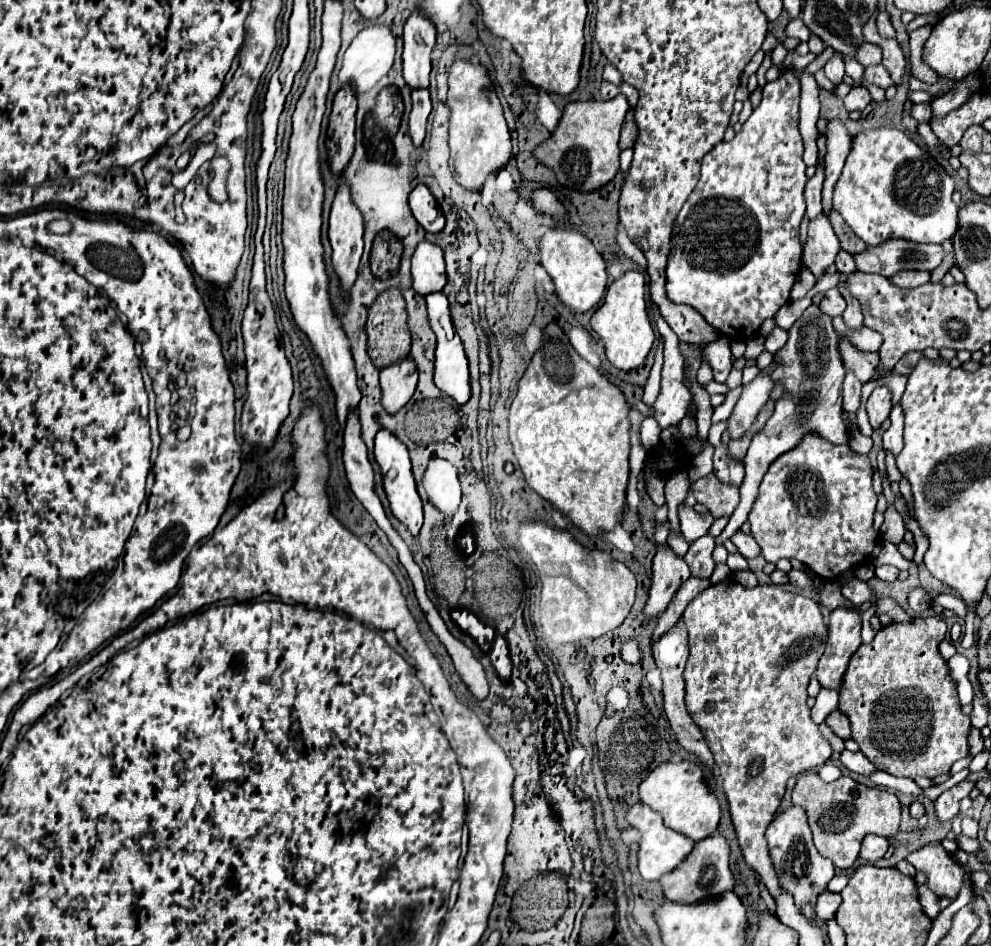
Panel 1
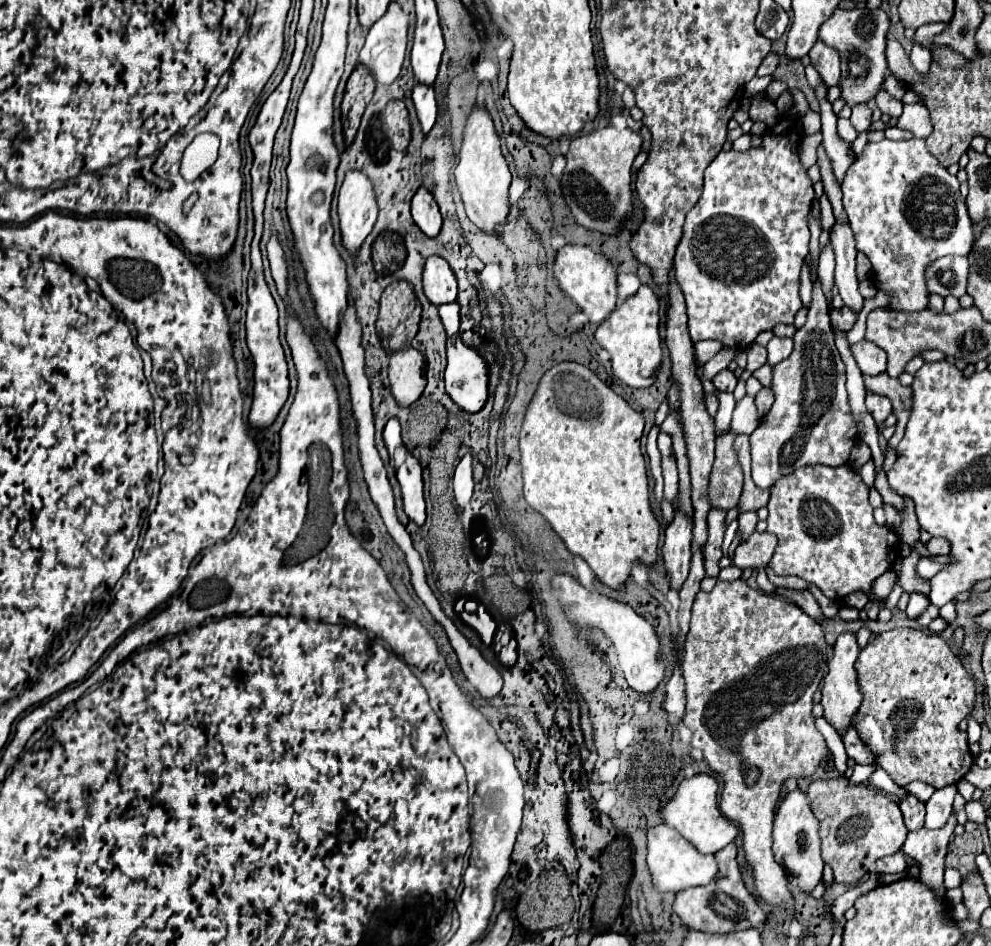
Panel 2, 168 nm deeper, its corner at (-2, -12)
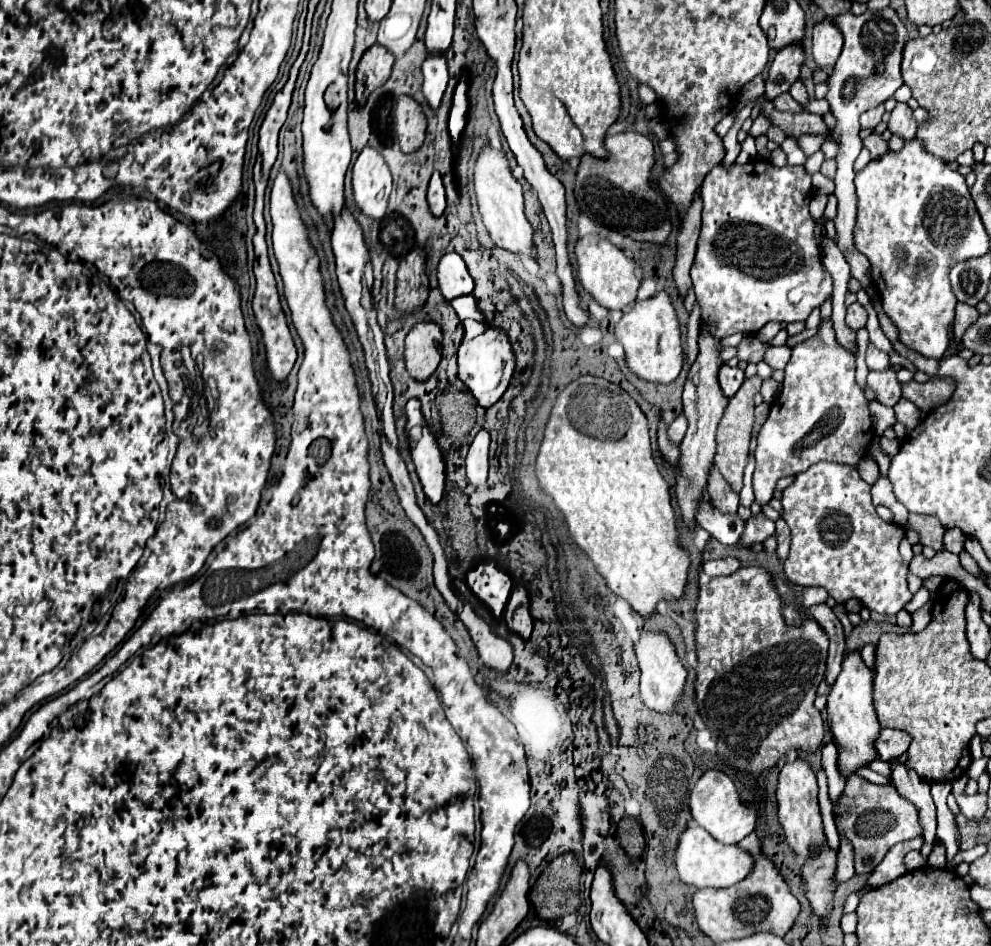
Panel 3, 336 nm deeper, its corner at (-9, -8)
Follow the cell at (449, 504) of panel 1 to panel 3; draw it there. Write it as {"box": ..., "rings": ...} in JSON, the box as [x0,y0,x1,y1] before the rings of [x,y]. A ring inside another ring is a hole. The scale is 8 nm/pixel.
{"box":[466,429,490,485],"rings":[[[482,429],[474,437],[466,457],[466,475],[472,485],[484,483],[488,477],[488,449],[490,449],[490,433]]]}

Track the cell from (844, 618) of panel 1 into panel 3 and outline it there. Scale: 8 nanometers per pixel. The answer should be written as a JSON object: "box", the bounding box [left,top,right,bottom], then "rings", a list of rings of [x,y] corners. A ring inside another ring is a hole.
{"box":[828,651,880,779],"rings":[[[852,651],[842,661],[842,671],[828,693],[828,725],[834,735],[834,743],[838,749],[838,769],[848,779],[860,767],[866,767],[870,761],[878,759],[876,739],[880,735],[880,723],[876,711],[872,707],[872,673],[866,669],[858,651]]]}

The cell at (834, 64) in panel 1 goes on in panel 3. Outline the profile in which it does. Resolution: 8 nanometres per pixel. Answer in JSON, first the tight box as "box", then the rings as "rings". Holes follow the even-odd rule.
{"box":[812,17,842,73],"rings":[[[826,17],[824,21],[816,23],[814,25],[814,47],[812,47],[814,61],[830,73],[840,51],[842,51],[842,33],[834,25],[832,17]]]}

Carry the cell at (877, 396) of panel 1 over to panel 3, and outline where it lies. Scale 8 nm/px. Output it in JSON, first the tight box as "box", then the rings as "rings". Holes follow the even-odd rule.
{"box":[868,369,902,407],"rings":[[[886,369],[886,371],[870,371],[868,373],[868,387],[872,387],[878,395],[878,401],[882,405],[894,407],[898,403],[898,399],[902,397],[900,391],[900,381],[896,379],[896,371],[894,369]]]}

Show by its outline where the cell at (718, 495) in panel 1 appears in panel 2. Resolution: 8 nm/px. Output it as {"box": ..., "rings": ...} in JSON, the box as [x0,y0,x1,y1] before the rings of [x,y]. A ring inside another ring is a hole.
{"box":[709,433,743,511],"rings":[[[733,433],[717,437],[715,463],[709,477],[709,503],[711,507],[723,511],[737,507],[743,487],[743,473],[733,451],[733,439]]]}

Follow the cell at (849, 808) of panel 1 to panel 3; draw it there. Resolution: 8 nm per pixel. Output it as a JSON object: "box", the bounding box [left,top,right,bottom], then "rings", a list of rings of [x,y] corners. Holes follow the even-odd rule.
{"box":[834,775,922,873],"rings":[[[852,775],[846,781],[846,789],[834,813],[840,819],[840,825],[838,825],[840,835],[848,837],[856,849],[856,861],[854,861],[856,873],[872,873],[892,845],[922,835],[918,809],[912,803],[908,803],[908,799],[904,799],[894,785],[880,787],[858,775]]]}

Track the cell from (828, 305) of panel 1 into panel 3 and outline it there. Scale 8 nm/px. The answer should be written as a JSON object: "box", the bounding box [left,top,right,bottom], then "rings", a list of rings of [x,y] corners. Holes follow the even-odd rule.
{"box":[846,303,868,331],"rings":[[[852,303],[848,307],[848,315],[846,315],[846,325],[854,331],[866,327],[866,321],[868,321],[868,313],[866,309],[860,305],[860,303]]]}

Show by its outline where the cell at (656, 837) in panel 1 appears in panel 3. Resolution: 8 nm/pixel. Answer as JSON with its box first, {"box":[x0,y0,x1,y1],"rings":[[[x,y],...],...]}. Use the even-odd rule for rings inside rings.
{"box":[676,825,754,889],"rings":[[[690,825],[682,837],[680,845],[676,849],[676,869],[680,879],[686,885],[694,885],[698,889],[702,887],[732,887],[734,883],[740,883],[746,879],[754,869],[754,859],[746,849],[740,849],[738,845],[724,845],[716,841],[708,831],[704,831],[698,825]]]}

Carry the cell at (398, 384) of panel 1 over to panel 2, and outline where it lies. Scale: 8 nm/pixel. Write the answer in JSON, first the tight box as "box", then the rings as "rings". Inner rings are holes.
{"box":[389,347,425,407],"rings":[[[405,347],[391,355],[389,383],[395,401],[401,407],[415,403],[425,389],[425,357],[413,347]]]}

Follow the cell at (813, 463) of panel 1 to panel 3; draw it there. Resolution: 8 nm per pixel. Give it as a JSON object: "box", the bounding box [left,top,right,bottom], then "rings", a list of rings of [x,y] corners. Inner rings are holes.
{"box":[782,461,912,615],"rings":[[[828,461],[812,465],[808,471],[796,475],[794,483],[784,489],[782,505],[784,521],[792,531],[790,555],[784,561],[784,573],[790,583],[802,587],[824,587],[828,589],[830,597],[834,597],[838,603],[858,599],[864,603],[864,607],[882,615],[896,615],[912,599],[912,593],[908,591],[906,583],[908,565],[898,553],[904,529],[900,525],[886,523],[878,517],[870,499],[870,485],[862,481],[856,467]]]}

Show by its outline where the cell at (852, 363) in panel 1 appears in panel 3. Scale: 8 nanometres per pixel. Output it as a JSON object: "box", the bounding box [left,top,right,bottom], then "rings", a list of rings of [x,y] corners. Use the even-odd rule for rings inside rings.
{"box":[902,377,956,413],"rings":[[[932,377],[926,383],[904,383],[902,385],[902,395],[906,399],[910,399],[918,409],[922,409],[924,413],[930,413],[932,409],[936,409],[938,405],[946,403],[952,393],[956,389],[956,381],[954,379],[942,379],[942,377]]]}

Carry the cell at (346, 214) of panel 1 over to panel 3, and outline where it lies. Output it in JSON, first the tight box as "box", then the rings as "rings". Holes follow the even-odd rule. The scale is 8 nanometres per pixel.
{"box":[352,147,392,219],"rings":[[[364,147],[352,169],[352,187],[356,205],[372,219],[386,213],[392,177],[384,157],[374,147]]]}

